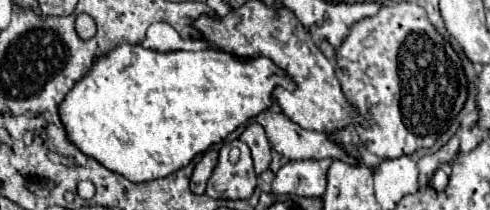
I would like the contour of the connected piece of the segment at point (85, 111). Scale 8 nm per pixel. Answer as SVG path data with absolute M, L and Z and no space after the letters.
M120 44L92 62L90 70L60 102L58 114L68 140L84 156L94 158L130 182L150 182L188 166L196 154L206 152L252 116L264 112L274 102L272 90L276 86L292 90L294 82L268 58L240 60L216 50L156 52L140 44Z

